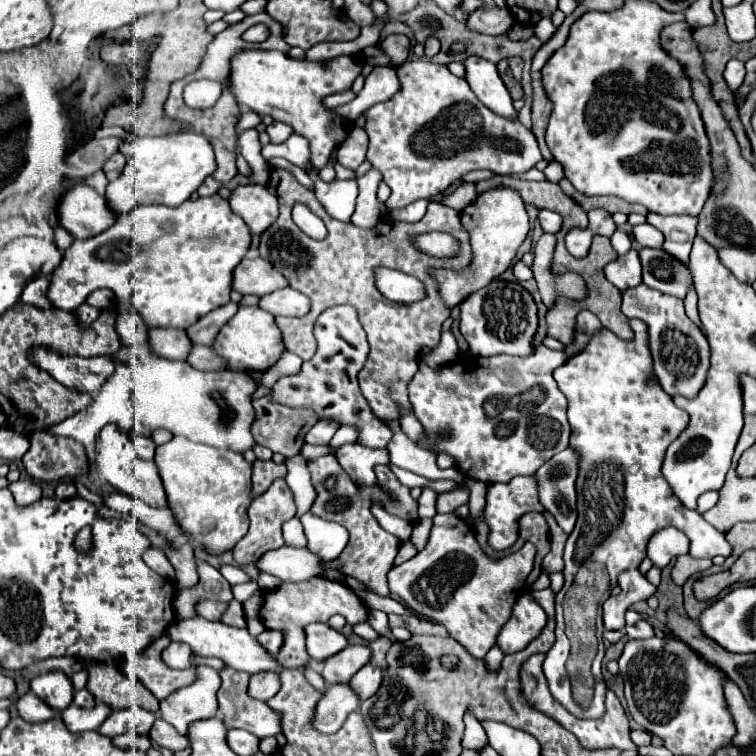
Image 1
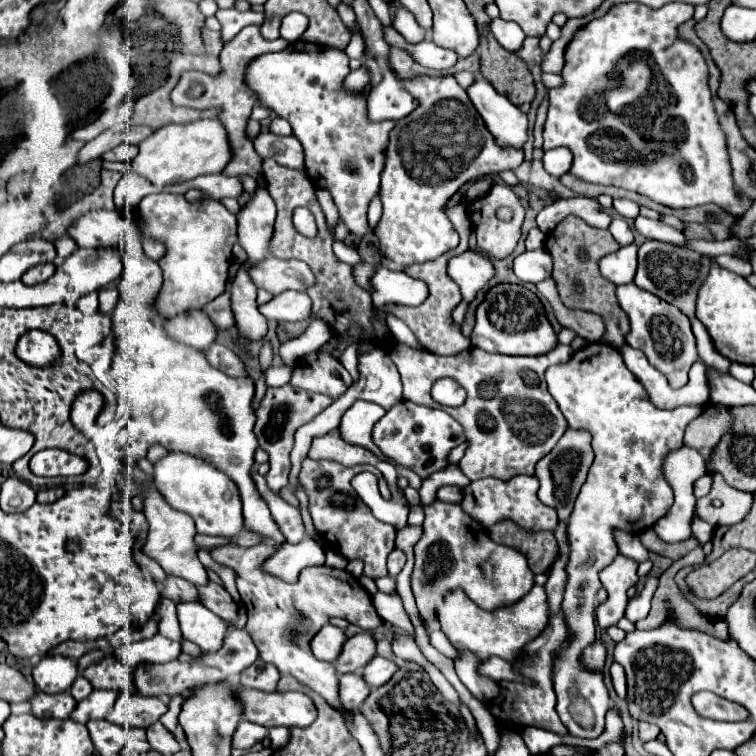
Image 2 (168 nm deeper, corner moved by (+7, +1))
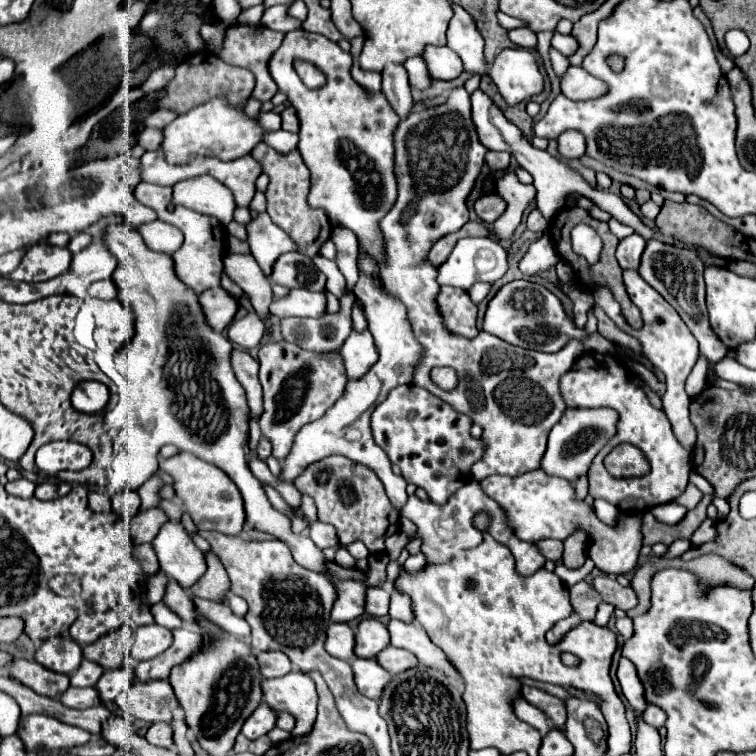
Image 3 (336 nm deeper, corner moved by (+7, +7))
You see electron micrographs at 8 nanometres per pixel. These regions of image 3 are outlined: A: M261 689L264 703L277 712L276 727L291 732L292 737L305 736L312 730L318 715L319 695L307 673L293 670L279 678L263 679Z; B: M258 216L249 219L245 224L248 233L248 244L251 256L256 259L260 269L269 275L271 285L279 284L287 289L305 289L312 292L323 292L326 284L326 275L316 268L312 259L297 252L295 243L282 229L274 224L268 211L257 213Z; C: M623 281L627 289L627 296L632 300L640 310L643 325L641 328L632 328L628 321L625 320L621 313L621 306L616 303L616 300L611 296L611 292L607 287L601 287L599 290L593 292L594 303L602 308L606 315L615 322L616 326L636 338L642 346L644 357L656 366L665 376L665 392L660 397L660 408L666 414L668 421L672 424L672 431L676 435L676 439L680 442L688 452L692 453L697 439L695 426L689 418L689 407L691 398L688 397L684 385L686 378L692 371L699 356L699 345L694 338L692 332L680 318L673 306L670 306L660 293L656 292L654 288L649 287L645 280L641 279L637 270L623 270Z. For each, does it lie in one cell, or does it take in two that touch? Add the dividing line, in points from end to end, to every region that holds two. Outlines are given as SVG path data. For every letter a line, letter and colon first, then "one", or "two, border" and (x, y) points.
A: two, border (277, 713), (287, 711), (294, 718), (291, 733)
B: two, border (296, 251), (292, 250), (282, 253), (272, 264), (269, 275)
C: one

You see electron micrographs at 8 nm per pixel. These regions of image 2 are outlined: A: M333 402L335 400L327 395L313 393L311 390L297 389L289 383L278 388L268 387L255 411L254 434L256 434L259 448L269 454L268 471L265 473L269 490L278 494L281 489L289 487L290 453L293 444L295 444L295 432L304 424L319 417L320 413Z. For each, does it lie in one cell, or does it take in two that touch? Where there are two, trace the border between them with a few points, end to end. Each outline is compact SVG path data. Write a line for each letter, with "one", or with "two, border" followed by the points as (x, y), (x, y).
A: one

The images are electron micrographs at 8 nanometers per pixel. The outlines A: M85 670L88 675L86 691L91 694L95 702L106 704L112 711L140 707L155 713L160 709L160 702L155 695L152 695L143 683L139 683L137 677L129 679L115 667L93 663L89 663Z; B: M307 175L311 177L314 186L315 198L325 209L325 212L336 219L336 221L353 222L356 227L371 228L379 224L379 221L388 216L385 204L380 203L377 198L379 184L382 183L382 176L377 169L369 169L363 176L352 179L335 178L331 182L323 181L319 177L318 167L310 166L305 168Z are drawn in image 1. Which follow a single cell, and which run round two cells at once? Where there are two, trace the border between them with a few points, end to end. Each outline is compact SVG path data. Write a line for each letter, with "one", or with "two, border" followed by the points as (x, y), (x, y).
A: one
B: two, border (356, 178), (357, 197), (351, 216), (352, 221)

